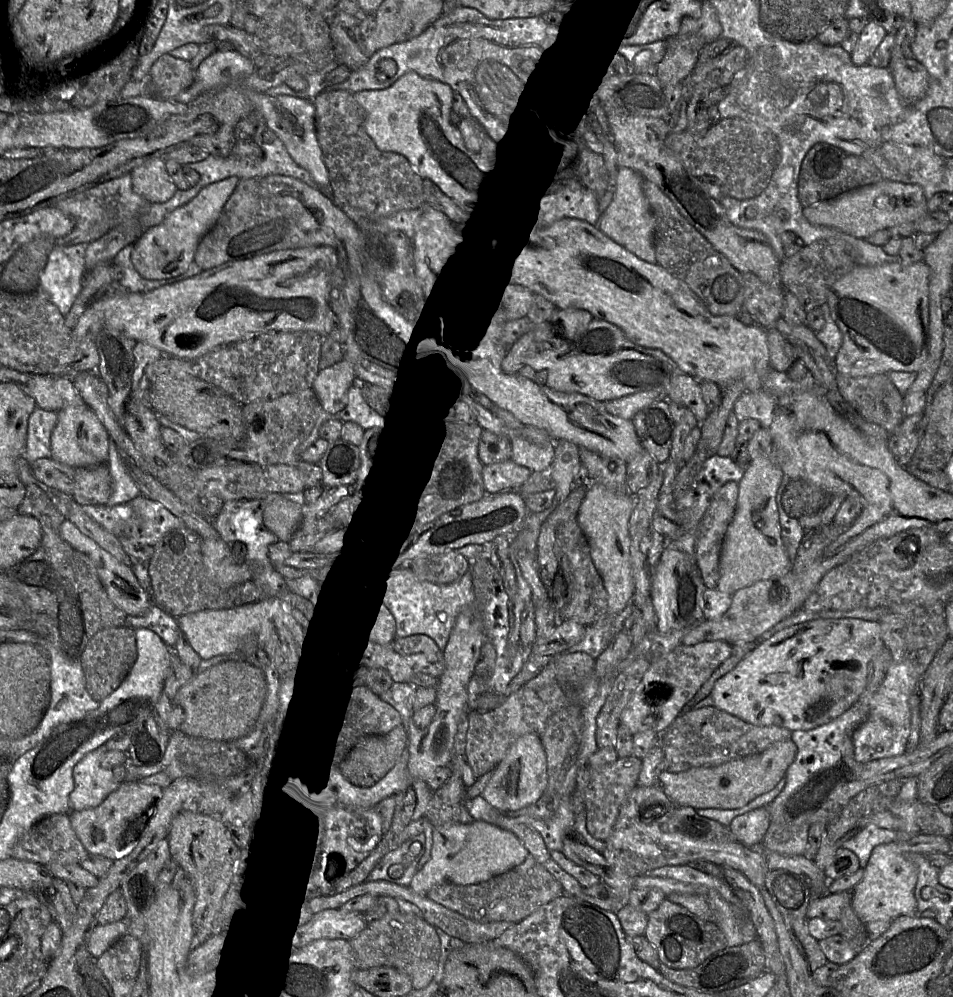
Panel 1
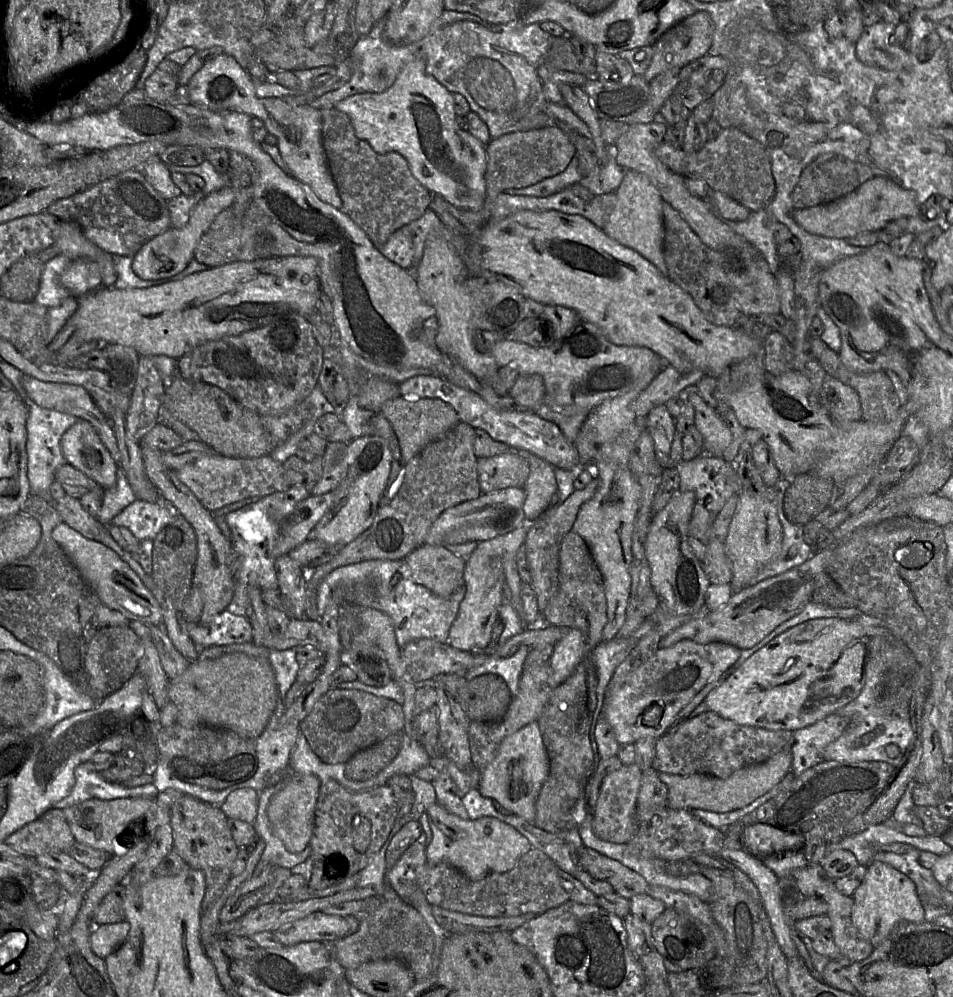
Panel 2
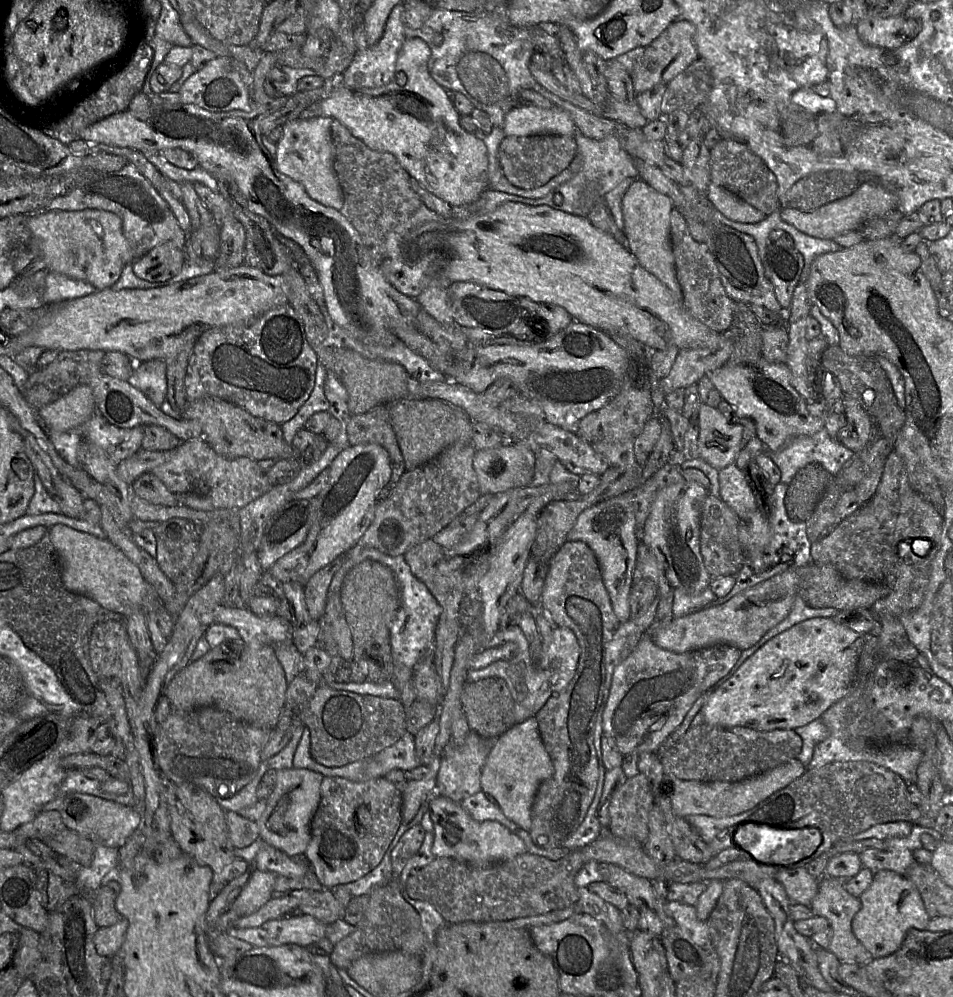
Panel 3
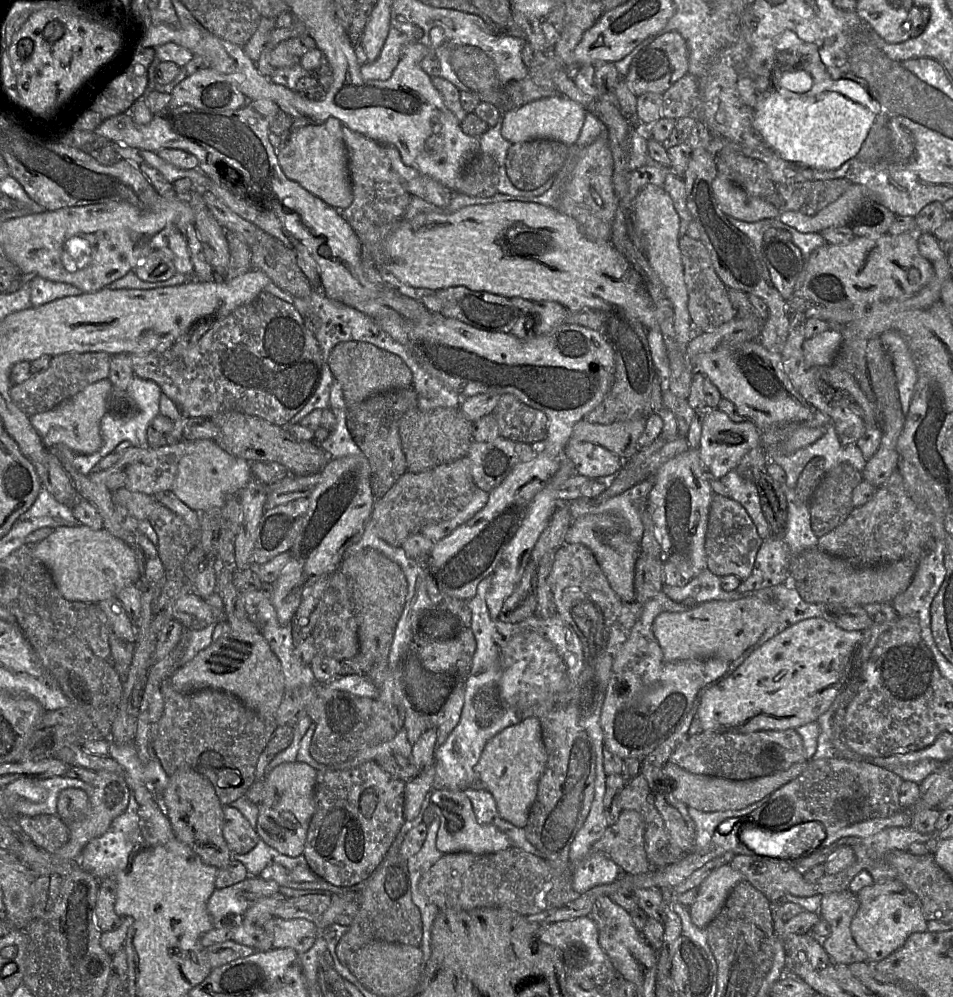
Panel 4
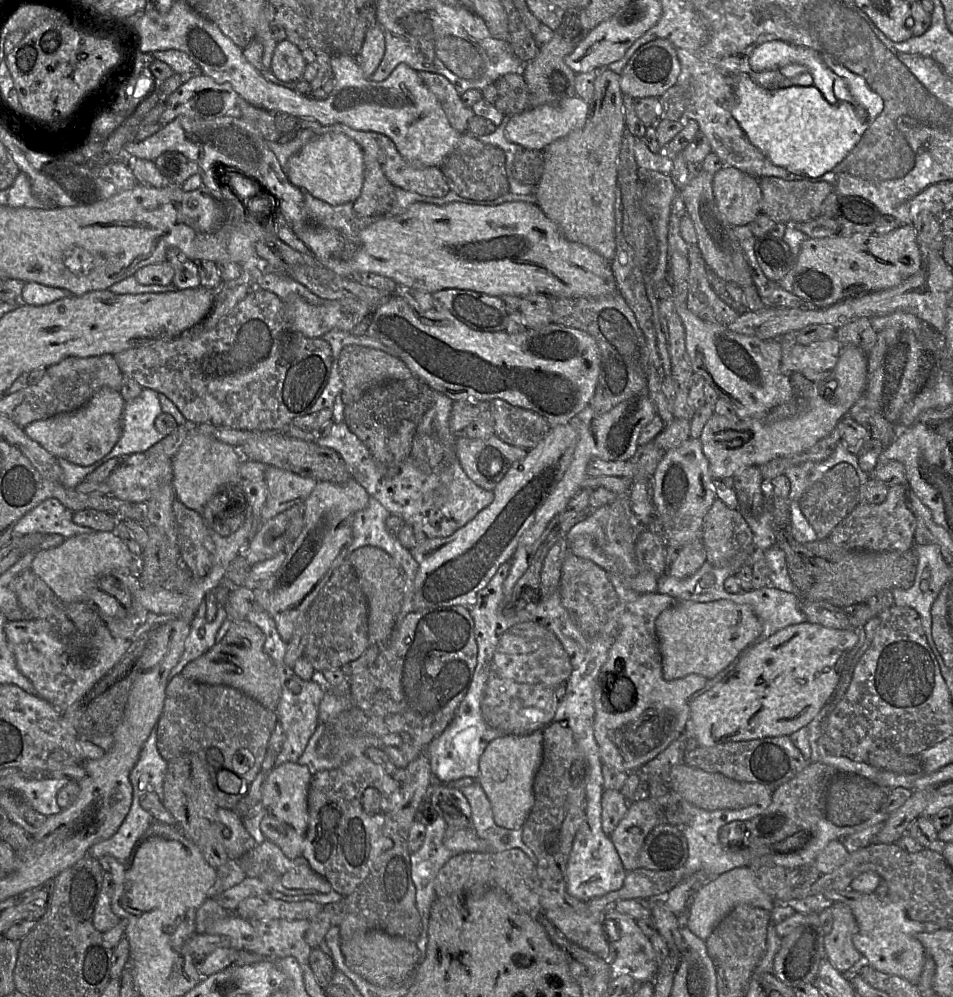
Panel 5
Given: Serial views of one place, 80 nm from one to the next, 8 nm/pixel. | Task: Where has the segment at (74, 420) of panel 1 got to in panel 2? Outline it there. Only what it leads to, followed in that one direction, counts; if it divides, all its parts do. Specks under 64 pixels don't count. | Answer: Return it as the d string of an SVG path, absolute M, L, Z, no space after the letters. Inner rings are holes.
M87 420L75 422L62 436L61 449L68 464L95 480L101 487L113 487L118 465Z

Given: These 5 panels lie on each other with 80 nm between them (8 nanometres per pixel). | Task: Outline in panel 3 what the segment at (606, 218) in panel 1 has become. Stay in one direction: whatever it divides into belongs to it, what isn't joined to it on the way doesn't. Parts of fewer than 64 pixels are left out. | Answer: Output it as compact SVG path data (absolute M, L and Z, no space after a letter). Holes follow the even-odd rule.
M637 177L622 199L623 232L626 247L636 256L639 263L657 277L678 301L683 302L683 291L676 277L670 240L670 216L673 209L673 202L668 196Z

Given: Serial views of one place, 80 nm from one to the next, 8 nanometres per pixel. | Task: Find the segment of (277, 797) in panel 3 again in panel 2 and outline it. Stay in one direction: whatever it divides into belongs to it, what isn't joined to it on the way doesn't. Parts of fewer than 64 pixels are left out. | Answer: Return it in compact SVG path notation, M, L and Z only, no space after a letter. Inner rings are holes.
M290 771L289 776L284 778L283 787L269 802L267 817L272 831L290 853L301 853L310 842L321 784L320 779L315 775L297 775Z

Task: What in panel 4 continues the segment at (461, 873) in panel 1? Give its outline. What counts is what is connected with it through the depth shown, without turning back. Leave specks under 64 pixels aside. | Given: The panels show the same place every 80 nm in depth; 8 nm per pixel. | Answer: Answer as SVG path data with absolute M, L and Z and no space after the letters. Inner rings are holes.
M431 790L430 807L440 821L436 838L436 847L443 854L469 852L488 854L511 847L509 837L491 824L480 824L473 813L470 800L462 791Z

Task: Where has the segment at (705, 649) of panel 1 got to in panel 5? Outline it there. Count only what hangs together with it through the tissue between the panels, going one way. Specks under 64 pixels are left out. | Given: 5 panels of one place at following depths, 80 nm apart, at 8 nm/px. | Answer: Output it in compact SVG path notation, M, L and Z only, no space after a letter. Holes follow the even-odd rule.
M611 575L610 577L617 597L618 597L618 603L620 602L620 598L624 598L626 601L629 601L620 616L620 632L618 637L616 638L615 642L613 643L612 647L609 650L608 658L606 662L603 664L603 666L600 669L600 672L598 674L596 685L594 689L594 708L595 708L595 716L594 716L594 736L596 739L596 742L599 747L599 753L602 763L607 764L619 771L624 771L627 773L638 771L640 767L642 767L644 764L655 758L660 752L662 752L666 747L675 740L682 731L684 731L686 727L687 720L689 718L689 712L690 712L690 701L691 696L696 693L699 689L702 689L708 679L704 676L701 676L699 674L689 674L685 677L674 679L674 680L665 680L663 678L662 673L662 656L660 653L660 647L659 642L657 639L656 631L655 631L655 621L658 615L664 611L665 609L675 605L675 602L677 599L666 595L666 594L660 594L660 593L646 593L646 594L640 594L635 591L633 591L630 588L627 588L624 585L625 580L622 579L619 575Z

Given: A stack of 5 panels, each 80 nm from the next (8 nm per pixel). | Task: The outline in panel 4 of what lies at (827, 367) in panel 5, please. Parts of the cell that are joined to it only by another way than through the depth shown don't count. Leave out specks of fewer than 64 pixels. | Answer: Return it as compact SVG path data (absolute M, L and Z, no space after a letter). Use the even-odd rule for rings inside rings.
M831 327L803 343L803 354L807 367L834 364L842 343L842 334Z

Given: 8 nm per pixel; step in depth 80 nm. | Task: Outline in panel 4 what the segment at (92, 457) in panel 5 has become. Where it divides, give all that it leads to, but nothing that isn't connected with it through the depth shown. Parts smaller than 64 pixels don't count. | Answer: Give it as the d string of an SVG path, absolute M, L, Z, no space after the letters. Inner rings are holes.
M109 379L88 385L73 397L63 401L55 408L34 414L30 421L40 436L44 446L52 448L63 444L79 454L93 454L103 443L100 433L100 421L106 412L106 398L112 389Z

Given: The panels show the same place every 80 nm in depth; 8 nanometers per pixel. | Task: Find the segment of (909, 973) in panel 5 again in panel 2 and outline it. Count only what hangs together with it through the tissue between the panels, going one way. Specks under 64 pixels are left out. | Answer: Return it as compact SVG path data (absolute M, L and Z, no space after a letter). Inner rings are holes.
M880 861L869 864L865 878L852 898L852 923L874 948L885 941L899 923L925 922L924 908L917 895L915 883L901 871Z

